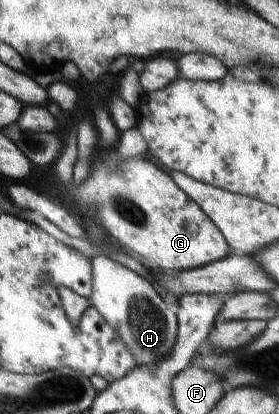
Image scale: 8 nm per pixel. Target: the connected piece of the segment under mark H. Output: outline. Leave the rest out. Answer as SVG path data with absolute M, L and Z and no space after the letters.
M94 255L92 265L92 297L91 305L106 319L106 323L114 329L122 343L130 349L136 359L136 365L150 365L164 359L174 343L178 331L175 308L164 302L144 278L126 268L120 262L108 256Z

